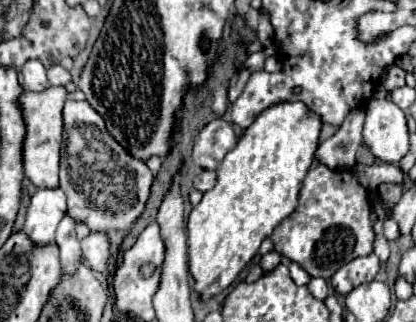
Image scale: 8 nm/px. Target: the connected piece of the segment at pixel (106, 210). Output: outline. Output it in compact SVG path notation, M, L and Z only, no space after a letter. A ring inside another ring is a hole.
M67 100L63 108L63 142L61 144L61 188L67 194L67 214L79 224L87 224L91 232L109 232L109 230L129 230L133 222L141 216L145 202L149 198L149 188L153 182L153 174L147 164L129 150L125 150L105 128L105 120L89 102L75 102ZM71 140L87 140L83 146L71 146Z

